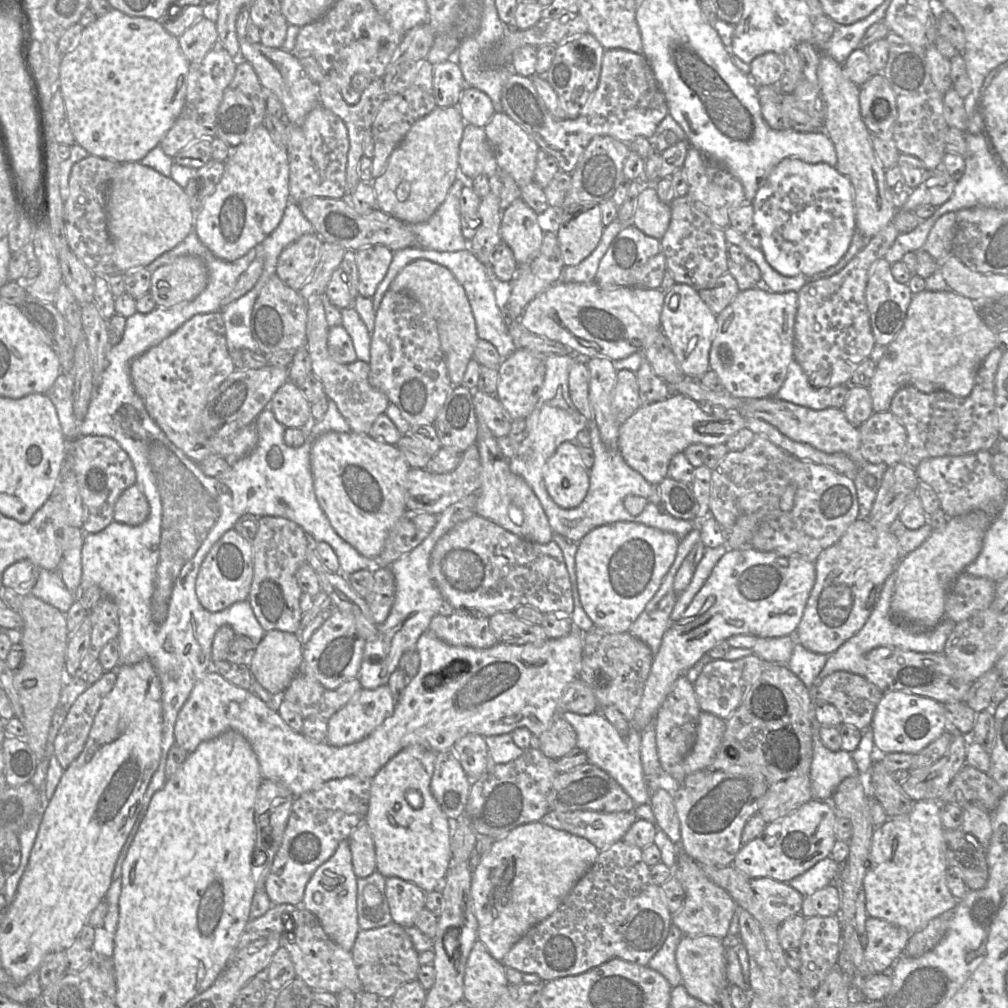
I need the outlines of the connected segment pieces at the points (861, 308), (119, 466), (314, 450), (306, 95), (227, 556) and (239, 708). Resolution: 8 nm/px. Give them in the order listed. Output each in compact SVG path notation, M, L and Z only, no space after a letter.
M890 222L874 237L866 240L866 245L840 272L830 277L810 281L797 292L798 309L794 326L793 360L801 366L813 388L833 388L848 384L856 368L870 356L876 342L866 305L869 270L877 260L885 256L899 234L894 223Z
M86 435L68 442L68 456L64 461L64 470L71 470L75 476L82 497L83 526L85 533L97 533L114 520L114 507L118 497L129 486L136 484L136 471L127 452L109 436Z
M327 432L313 440L310 452L311 473L316 499L335 532L361 555L377 559L389 532L406 512L406 480L410 466L395 445L368 434Z
M247 38L240 39L239 44L240 60L249 62L267 93L273 93L279 98L284 108L284 119L287 122L301 125L308 113L321 105L319 85L308 77L299 59L292 53L281 48L267 47L261 42L252 43Z
M234 528L228 530L205 556L195 583L195 593L208 612L219 612L248 599L253 578L252 541L244 539Z
M574 627L568 635L547 639L543 643L511 645L498 641L490 648L476 649L449 645L427 630L415 646L420 657L418 672L396 701L393 714L361 741L342 747L332 746L326 741L310 741L302 732L289 727L275 708L253 692L235 686L210 669L195 685L178 713L174 726L175 743L190 754L204 741L228 731L240 733L255 752L263 779L284 785L297 797L332 779L349 776L373 779L392 757L410 745L420 745L438 754L453 749L454 744L467 734L489 737L511 733L521 727L527 728L537 740L557 716L558 702L566 687L579 679L584 633Z

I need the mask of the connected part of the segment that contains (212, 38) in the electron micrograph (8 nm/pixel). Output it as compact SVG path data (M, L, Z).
M208 18L198 19L179 38L184 56L189 62L201 60L218 41L216 23Z

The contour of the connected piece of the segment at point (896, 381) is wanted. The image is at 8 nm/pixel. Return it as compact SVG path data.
M925 289L913 294L904 324L894 340L885 347L885 353L877 363L868 386L874 412L890 411L894 395L904 386L913 386L923 393L942 390L958 397L969 396L979 367L995 347L997 347L997 333L982 320L973 300L951 290Z

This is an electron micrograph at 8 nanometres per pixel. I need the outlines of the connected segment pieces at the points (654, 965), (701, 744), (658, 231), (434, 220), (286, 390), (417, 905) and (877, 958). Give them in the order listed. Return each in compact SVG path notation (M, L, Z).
M671 923L664 943L647 964L648 967L662 974L672 988L682 981L675 960L676 948L682 936L680 929Z
M701 711L699 716L698 736L691 752L670 770L670 778L679 786L683 785L684 779L695 772L707 769L715 759L720 748L725 731L725 721L708 712Z
M655 187L645 188L638 196L632 224L647 236L661 240L670 220L670 204L665 204L659 199Z
M459 177L451 186L444 202L427 221L408 225L417 238L418 246L439 252L457 252L469 248L469 241L463 237L460 224L460 196L463 187L469 182Z
M288 380L273 395L267 408L285 428L306 429L312 421L310 405L300 389Z
M393 876L386 878L386 896L393 922L402 927L414 926L419 912L425 907L426 892L410 881Z
M869 917L865 923L867 946L864 958L874 973L885 973L892 968L904 949L910 933L897 925L882 919Z

